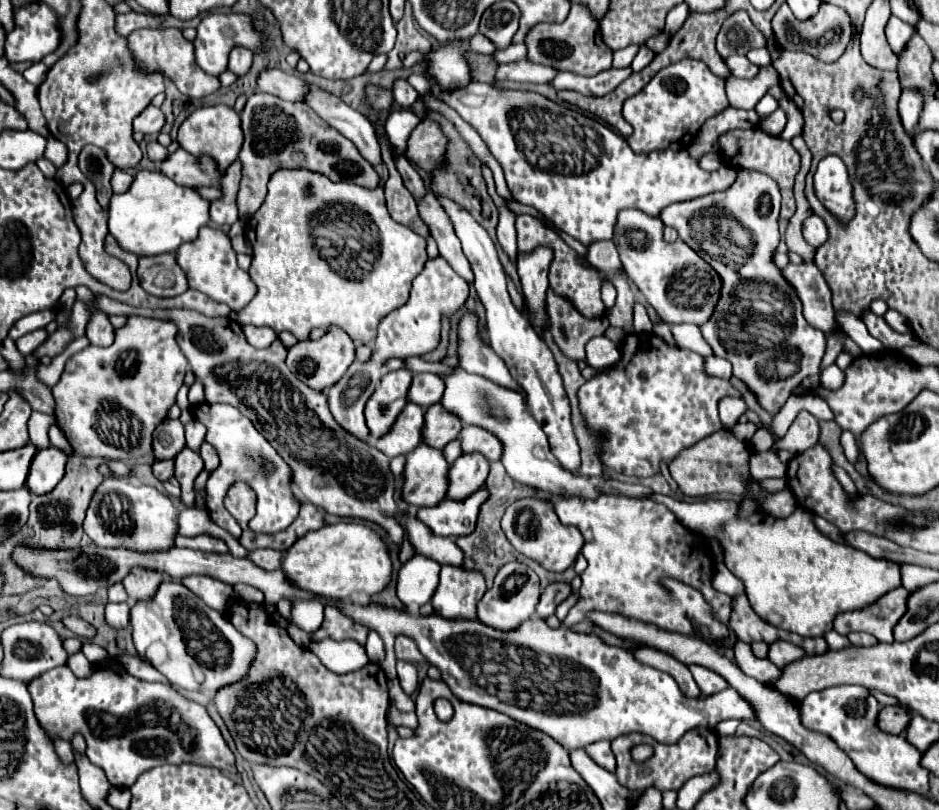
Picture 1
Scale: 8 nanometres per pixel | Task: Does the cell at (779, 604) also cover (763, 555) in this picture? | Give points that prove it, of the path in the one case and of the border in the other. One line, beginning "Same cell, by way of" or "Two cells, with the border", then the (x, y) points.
Same cell, by way of (773, 588)

